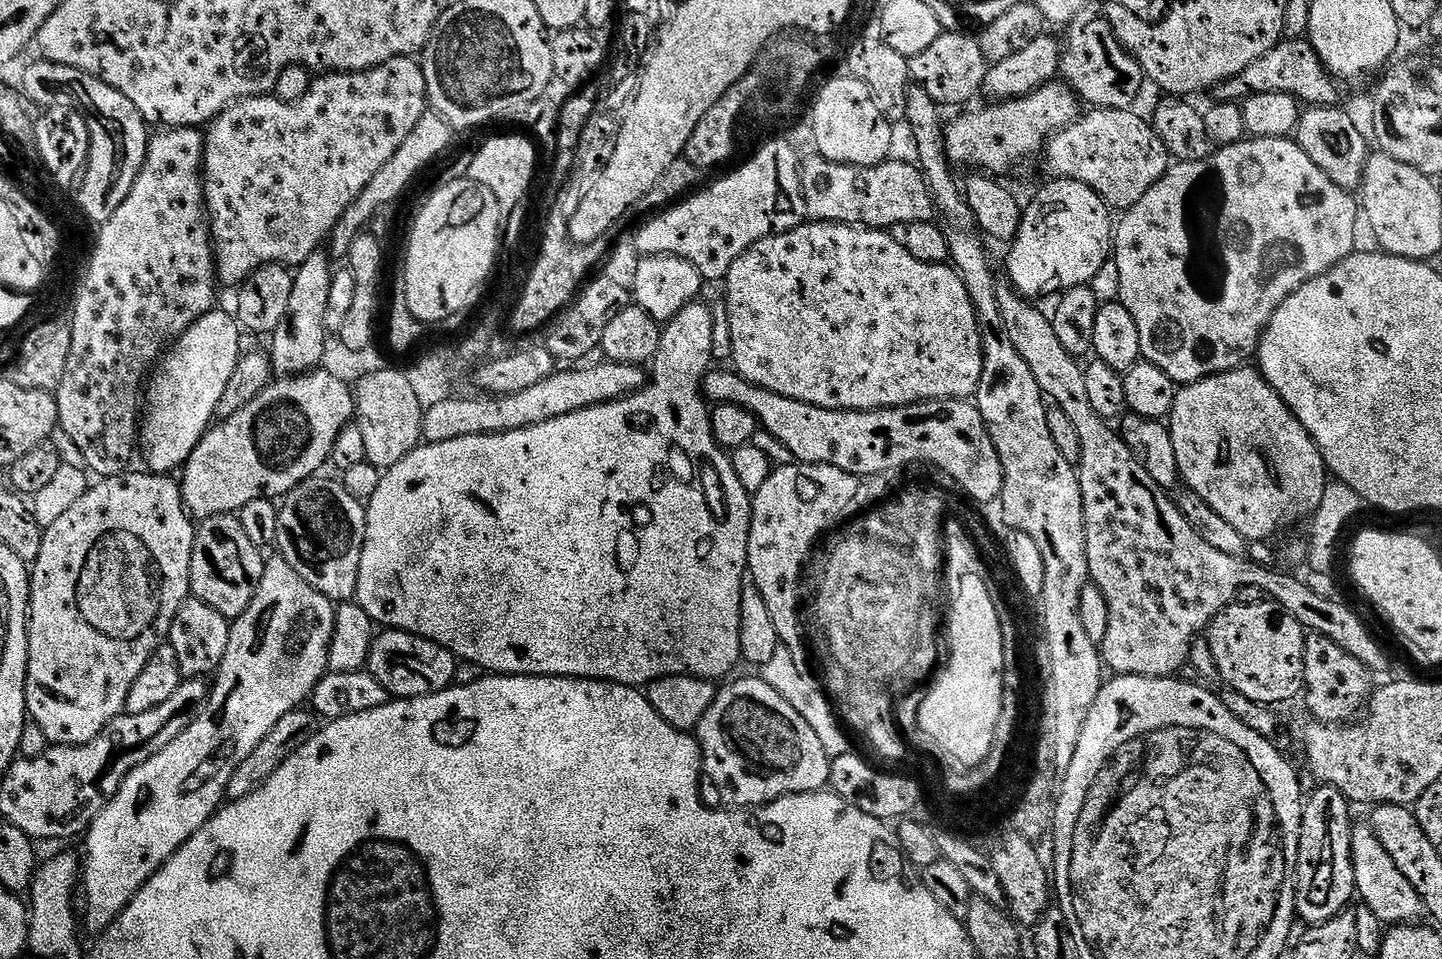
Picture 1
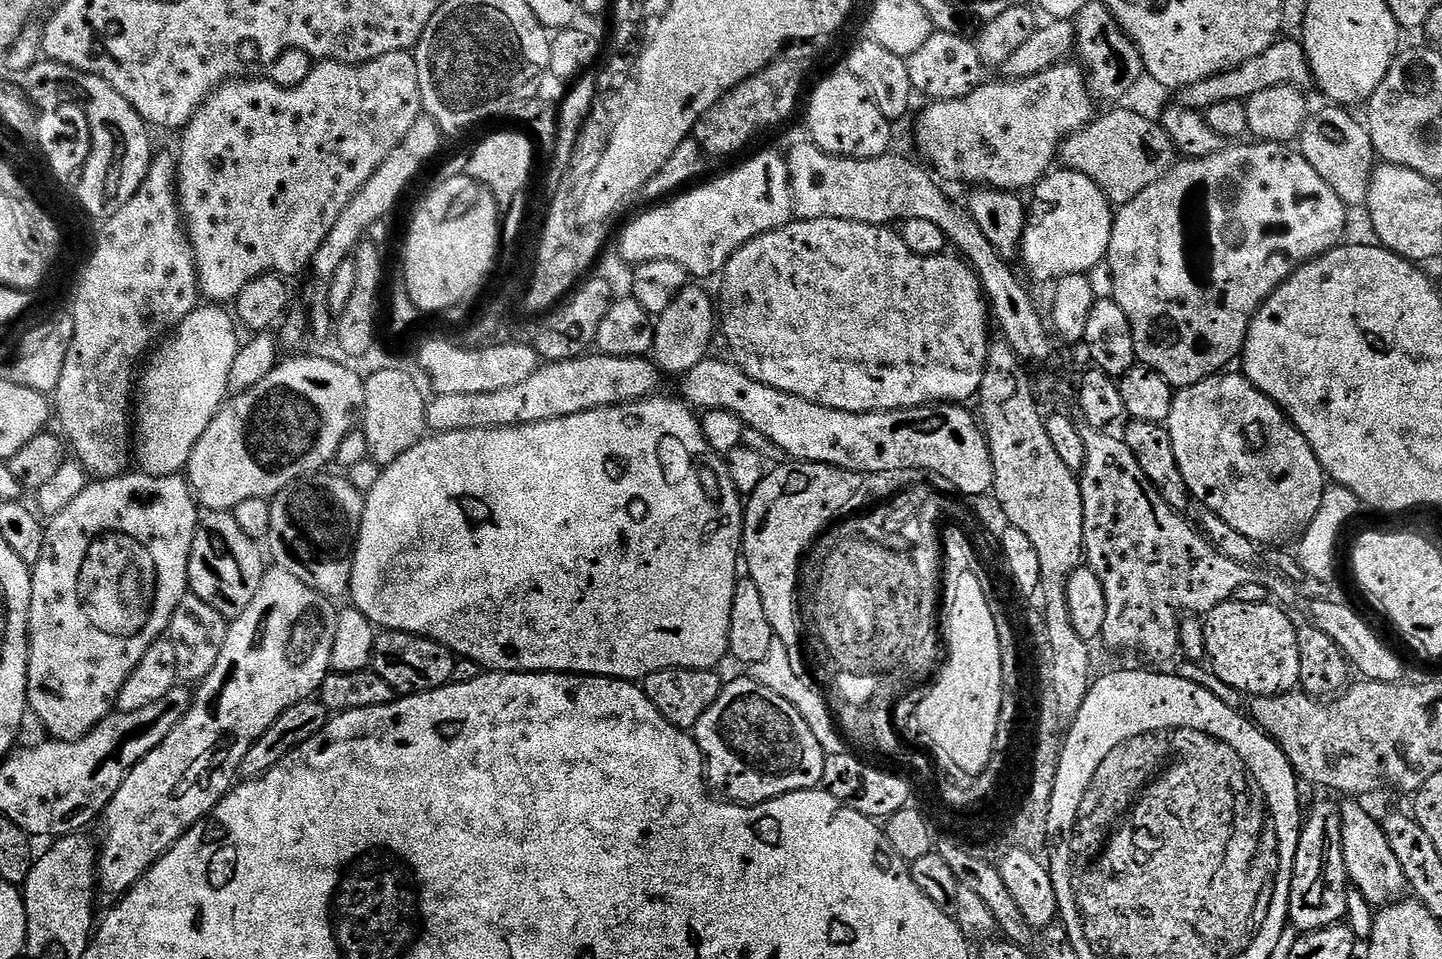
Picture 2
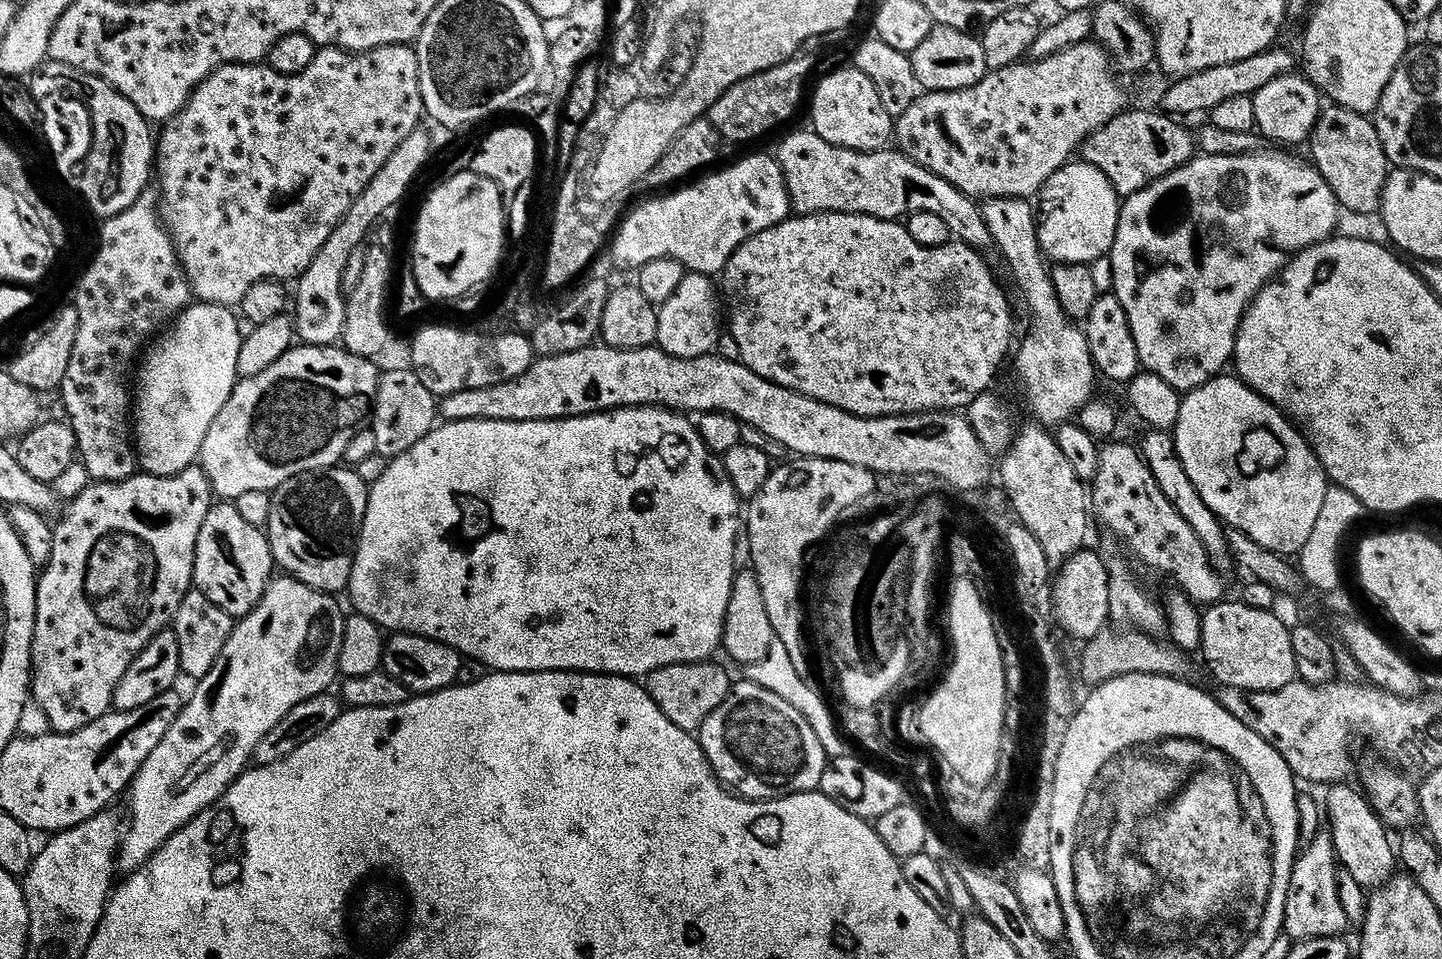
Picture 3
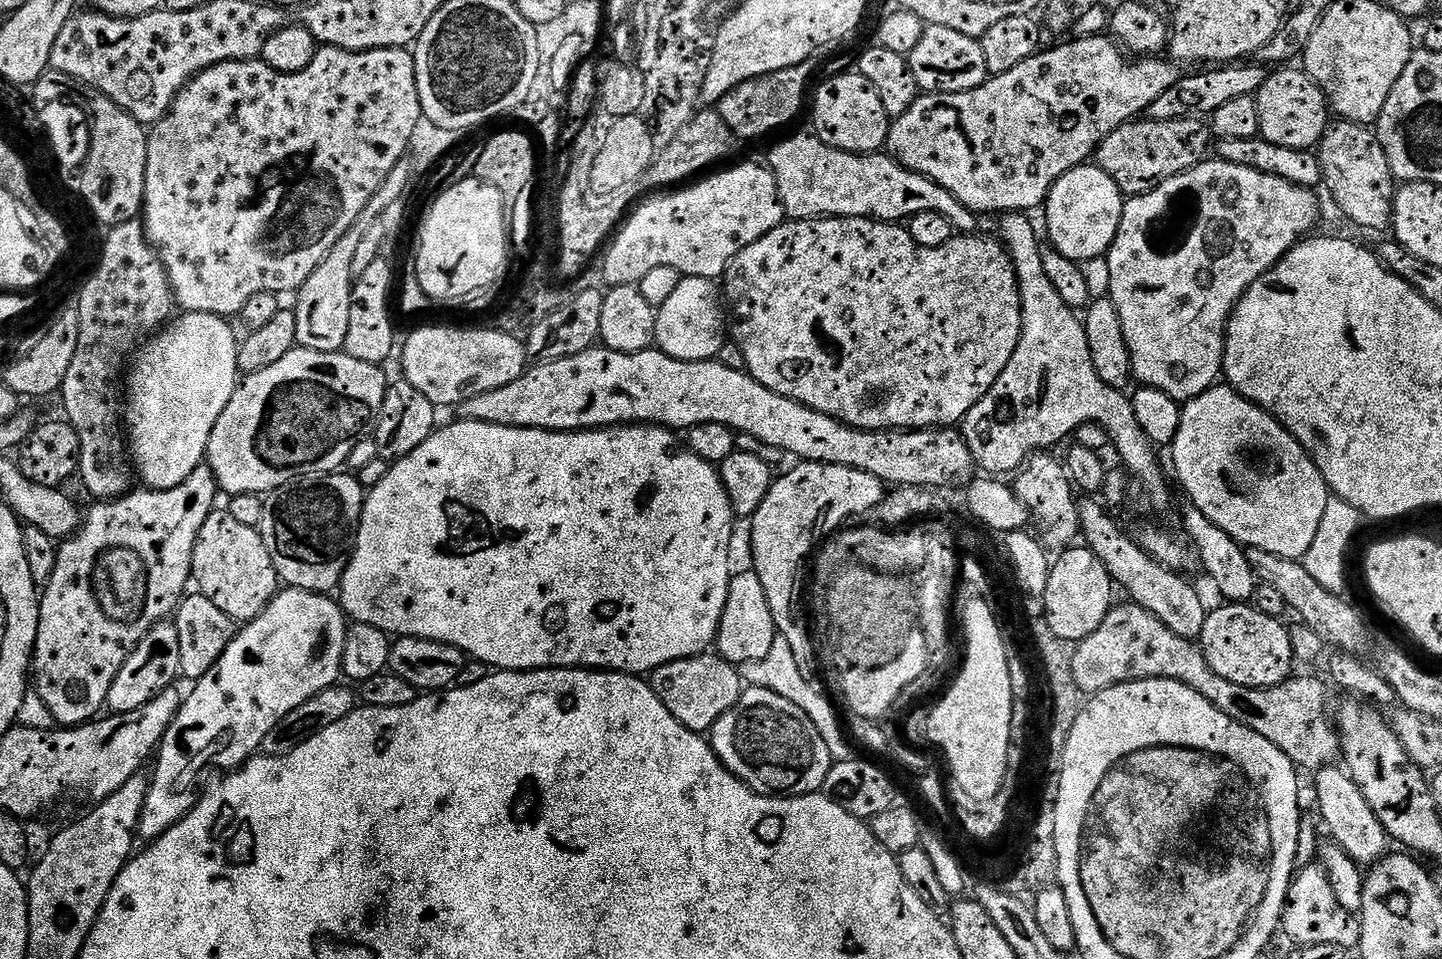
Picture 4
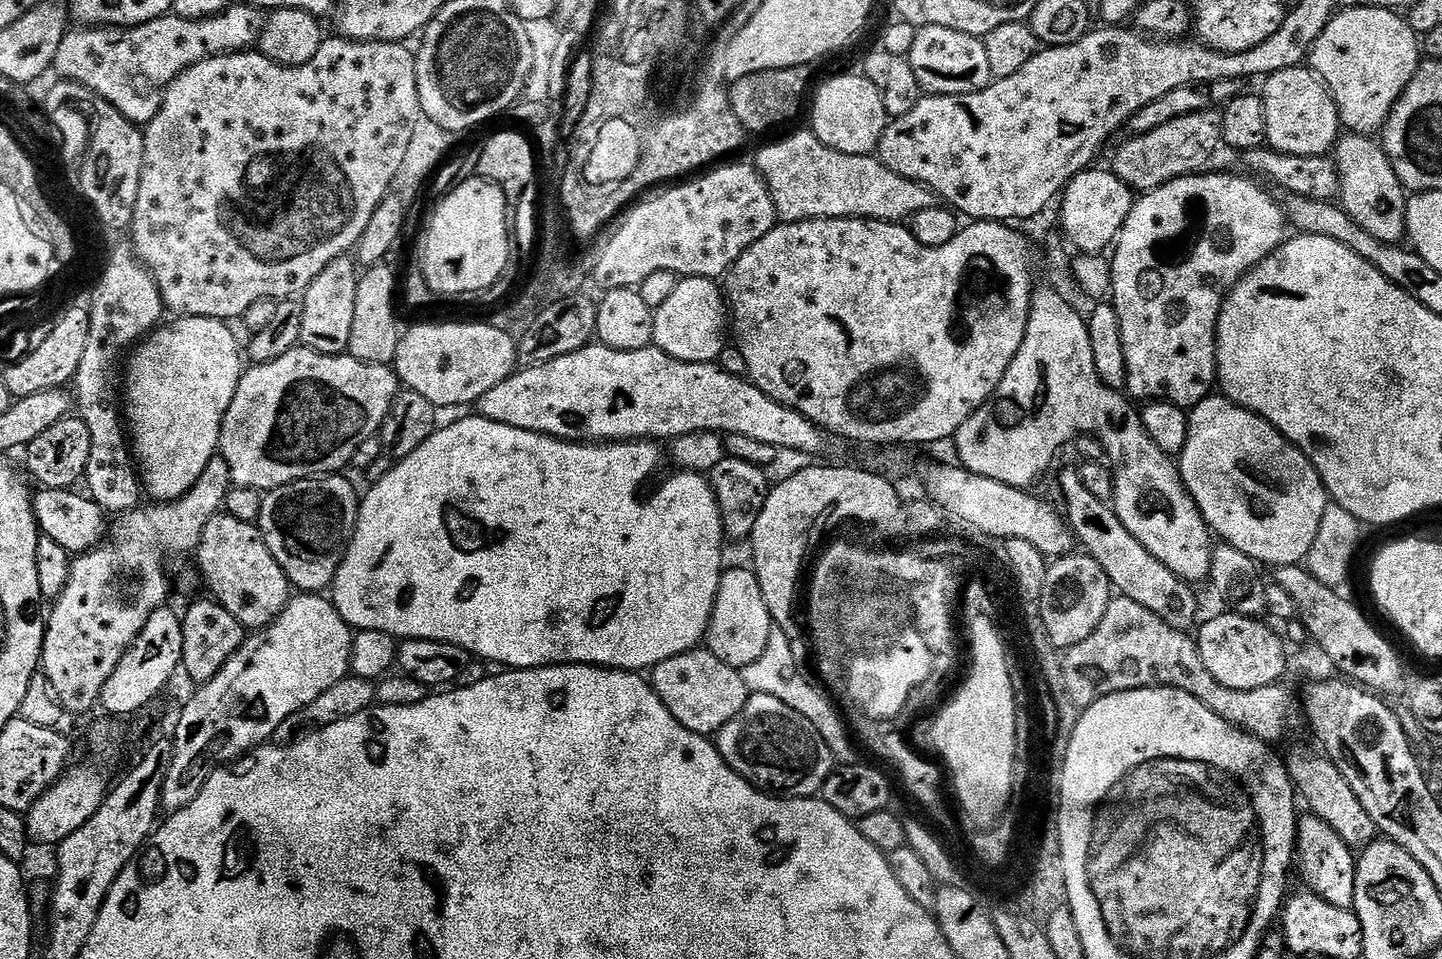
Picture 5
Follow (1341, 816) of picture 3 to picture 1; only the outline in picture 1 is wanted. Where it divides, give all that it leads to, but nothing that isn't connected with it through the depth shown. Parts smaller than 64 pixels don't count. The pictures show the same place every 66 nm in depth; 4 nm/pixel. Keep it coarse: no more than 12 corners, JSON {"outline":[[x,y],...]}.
{"outline":[[1367,823],[1352,830],[1354,882],[1385,926],[1422,905]]}

